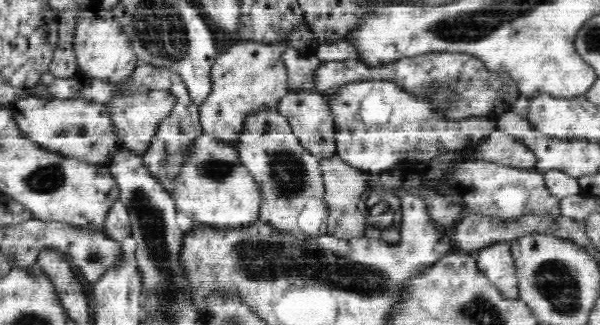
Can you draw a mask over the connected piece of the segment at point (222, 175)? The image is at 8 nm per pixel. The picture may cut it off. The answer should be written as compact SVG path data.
M203 134L191 149L191 159L179 169L171 196L176 209L193 223L205 227L246 228L260 215L260 190L253 175L240 163L234 145Z

